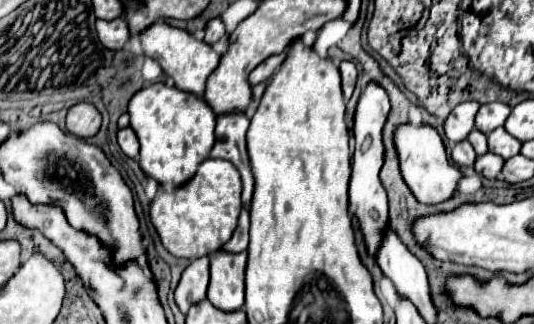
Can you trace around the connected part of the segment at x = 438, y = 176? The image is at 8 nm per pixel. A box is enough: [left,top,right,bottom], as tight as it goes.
[395,124,463,204]

